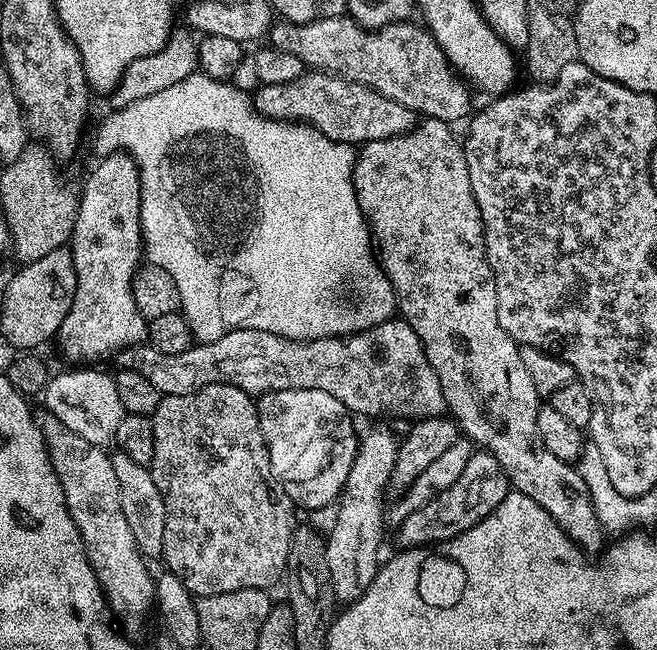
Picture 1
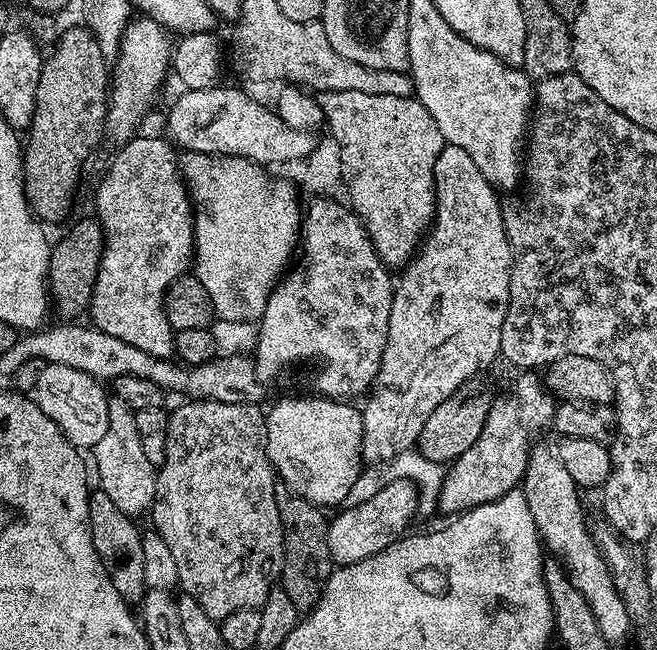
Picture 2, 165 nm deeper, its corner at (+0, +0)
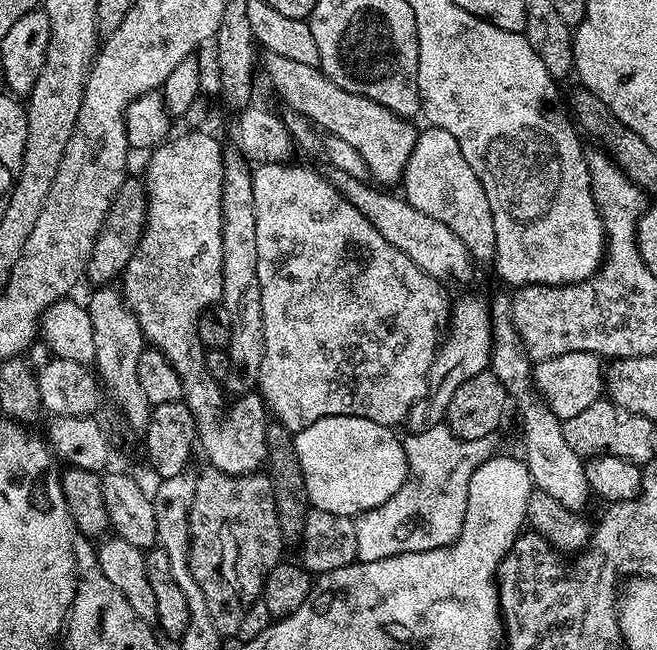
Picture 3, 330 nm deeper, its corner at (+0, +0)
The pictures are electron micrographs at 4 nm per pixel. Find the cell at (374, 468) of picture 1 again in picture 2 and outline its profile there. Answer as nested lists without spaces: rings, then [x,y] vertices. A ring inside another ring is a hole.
[[[445,144],[438,154],[438,162],[434,162],[434,182],[436,213],[432,216],[432,226],[395,281],[386,350],[376,383],[362,404],[362,456],[367,463],[369,460],[383,465],[398,453],[409,451],[419,441],[422,426],[426,426],[426,418],[434,414],[434,406],[446,402],[458,386],[479,373],[476,372],[479,368],[494,363],[500,356],[502,322],[508,319],[510,302],[512,247],[504,229],[497,189],[482,178],[482,170],[474,166],[470,154],[453,144]]]

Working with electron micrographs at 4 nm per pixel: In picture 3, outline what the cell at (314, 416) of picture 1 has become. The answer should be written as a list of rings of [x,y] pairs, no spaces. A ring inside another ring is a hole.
[[[327,416],[295,433],[309,505],[355,518],[398,494],[408,477],[408,463],[401,437],[392,432],[389,425],[370,422],[370,418]]]

